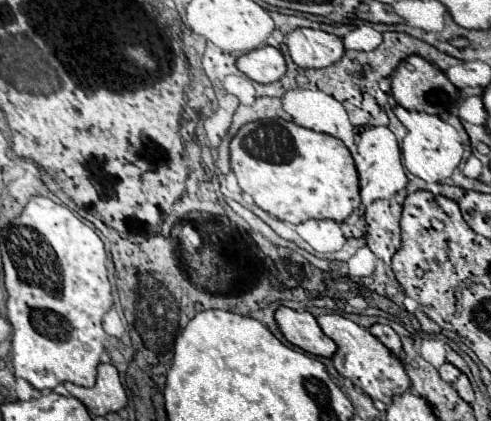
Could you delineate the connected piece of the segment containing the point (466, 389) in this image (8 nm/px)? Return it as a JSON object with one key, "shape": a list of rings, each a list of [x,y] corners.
{"shape":[[[462,373],[460,377],[458,377],[458,381],[454,383],[454,389],[458,391],[458,395],[466,401],[466,403],[474,403],[474,391],[472,391],[472,385],[470,385],[470,381],[468,381],[468,377]]]}

